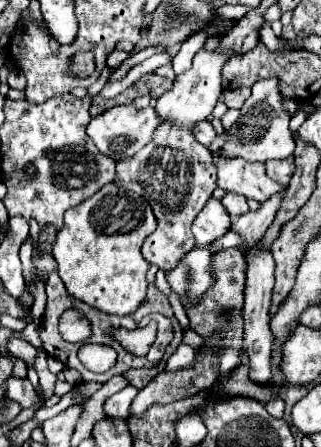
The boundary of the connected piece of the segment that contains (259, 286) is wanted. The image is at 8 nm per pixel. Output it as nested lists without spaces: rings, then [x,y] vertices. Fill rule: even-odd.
[[[253,246],[247,250],[247,284],[245,284],[245,304],[243,304],[243,350],[249,358],[249,376],[255,384],[271,384],[271,292],[273,292],[273,256],[269,250],[259,250]]]

